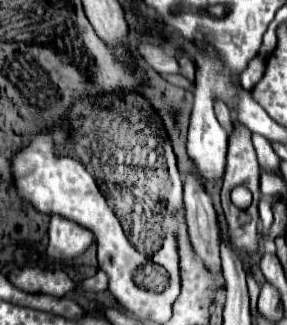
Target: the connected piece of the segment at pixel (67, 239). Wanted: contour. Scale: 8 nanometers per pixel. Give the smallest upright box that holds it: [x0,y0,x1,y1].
[46,214,94,260]

